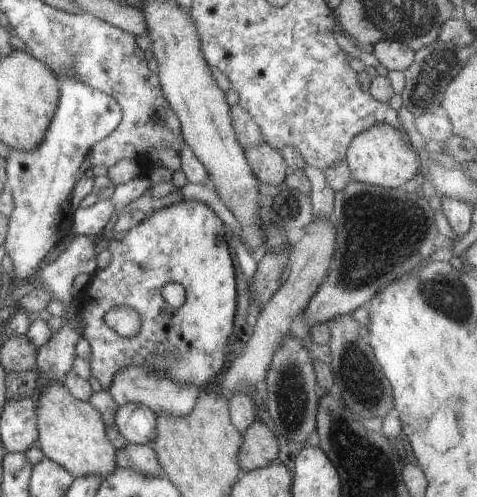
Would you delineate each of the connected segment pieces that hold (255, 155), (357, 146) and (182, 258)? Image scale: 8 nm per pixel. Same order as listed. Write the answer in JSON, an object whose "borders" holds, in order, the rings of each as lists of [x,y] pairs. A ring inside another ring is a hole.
{"borders":[[[[267,143],[245,150],[246,159],[261,183],[280,185],[286,179],[287,165],[280,150]]],[[[378,124],[358,134],[350,142],[347,164],[354,181],[392,189],[403,188],[419,171],[416,151],[392,126]]],[[[183,199],[178,204],[155,209],[136,227],[127,231],[124,239],[114,240],[108,248],[112,254],[110,266],[94,273],[94,280],[84,288],[76,299],[82,302],[83,337],[92,349],[90,360],[93,377],[103,389],[110,388],[118,370],[130,365],[142,364],[146,370],[154,370],[166,376],[178,386],[194,384],[201,388],[207,386],[222,366],[229,361],[226,354],[228,338],[234,332],[236,316],[236,266],[228,250],[226,239],[229,228],[204,202]],[[167,281],[178,281],[186,289],[184,306],[171,307],[163,300],[161,288]],[[118,306],[130,306],[140,314],[142,328],[134,338],[124,338],[116,334],[106,322],[105,314]]]]}

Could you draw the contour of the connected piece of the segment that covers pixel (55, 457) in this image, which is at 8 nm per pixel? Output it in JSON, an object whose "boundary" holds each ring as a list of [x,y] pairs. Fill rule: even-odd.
{"boundary":[[[50,382],[50,385],[42,388],[36,408],[39,432],[36,446],[46,458],[66,468],[74,478],[100,476],[103,481],[118,468],[116,449],[106,434],[103,416],[89,400],[74,398],[63,382]]]}

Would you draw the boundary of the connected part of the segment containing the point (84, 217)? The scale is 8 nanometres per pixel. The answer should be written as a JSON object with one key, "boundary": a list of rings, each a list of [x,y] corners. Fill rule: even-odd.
{"boundary":[[[112,198],[100,199],[89,208],[80,208],[73,212],[72,232],[76,235],[84,234],[84,236],[96,236],[102,229],[110,216],[116,212]]]}

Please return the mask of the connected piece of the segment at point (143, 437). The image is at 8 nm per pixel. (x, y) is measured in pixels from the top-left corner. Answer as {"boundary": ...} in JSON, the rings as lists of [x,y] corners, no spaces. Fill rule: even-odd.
{"boundary":[[[126,402],[118,406],[114,420],[130,444],[151,445],[156,438],[156,415],[148,406]]]}

